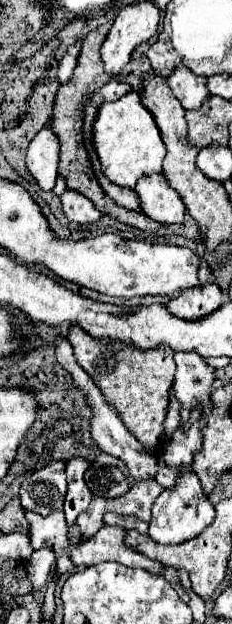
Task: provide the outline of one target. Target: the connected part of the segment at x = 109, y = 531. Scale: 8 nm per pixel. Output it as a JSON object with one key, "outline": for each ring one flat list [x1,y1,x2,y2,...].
{"outline":[[102,526,94,536,80,538,68,552,76,566,94,566,100,562,120,562,132,568,144,568,148,572,162,572,162,564,152,562,144,554,132,552,124,544,124,530,118,526]]}

